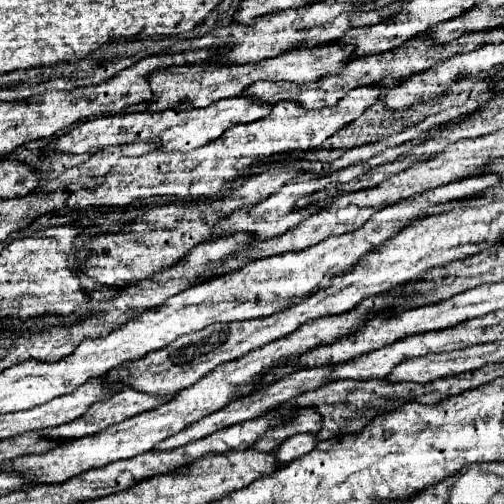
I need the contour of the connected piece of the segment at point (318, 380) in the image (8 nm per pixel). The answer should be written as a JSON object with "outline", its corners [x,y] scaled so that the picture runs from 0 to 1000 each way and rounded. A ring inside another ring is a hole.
{"outline":[[[649,720],[649,724],[637,724],[637,728],[601,728],[601,732],[589,732],[581,736],[577,744],[562,748],[562,752],[550,752],[526,768],[518,768],[514,776],[474,792],[474,800],[458,800],[458,808],[442,808],[442,815],[427,815],[427,823],[411,823],[411,831],[399,831],[395,839],[379,839],[379,847],[367,847],[363,855],[355,855],[351,863],[339,863],[331,871],[323,871],[319,879],[308,883],[308,891],[315,895],[335,895],[335,891],[347,891],[347,887],[359,887],[375,875],[387,875],[387,871],[399,871],[399,867],[411,867],[435,851],[446,851],[446,847],[458,847],[458,843],[470,843],[470,839],[482,839],[482,835],[494,835],[494,831],[506,831],[514,823],[526,823],[530,815],[542,815],[546,808],[554,808],[558,800],[569,800],[577,796],[581,788],[589,784],[601,784],[609,776],[625,776],[649,760],[657,760],[657,740],[665,736],[669,720]]]}

